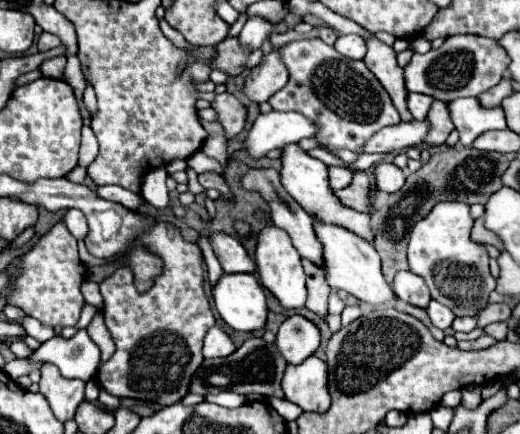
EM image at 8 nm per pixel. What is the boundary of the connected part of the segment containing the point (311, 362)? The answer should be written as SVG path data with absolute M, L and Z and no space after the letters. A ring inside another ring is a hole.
M310 356L296 366L286 364L282 390L290 402L298 404L306 412L328 410L330 394L328 394L326 362L316 356Z

